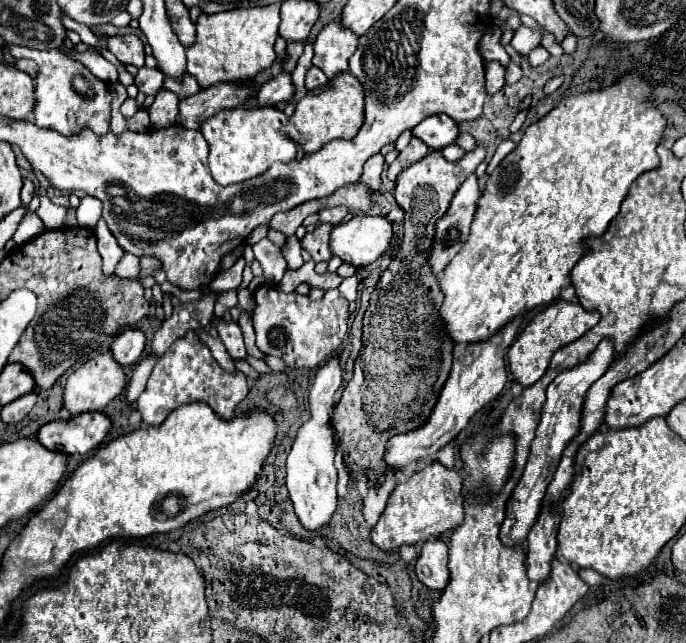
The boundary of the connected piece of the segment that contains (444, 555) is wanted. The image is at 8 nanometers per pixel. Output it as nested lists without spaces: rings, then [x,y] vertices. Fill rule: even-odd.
[[[445,540],[425,542],[415,564],[419,582],[423,582],[433,592],[441,592],[449,582],[447,562],[449,562],[449,546]]]

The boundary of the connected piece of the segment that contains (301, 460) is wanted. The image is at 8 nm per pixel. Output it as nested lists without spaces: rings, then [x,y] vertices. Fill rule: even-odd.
[[[329,360],[323,364],[313,380],[311,392],[309,392],[309,406],[311,406],[311,420],[305,422],[297,438],[293,442],[293,448],[287,458],[287,490],[289,498],[295,506],[295,514],[299,516],[301,524],[309,530],[321,528],[323,524],[329,522],[331,514],[335,512],[337,506],[337,468],[335,468],[335,436],[333,436],[333,426],[331,426],[331,414],[333,414],[333,404],[335,404],[335,394],[341,386],[341,368],[337,360]]]

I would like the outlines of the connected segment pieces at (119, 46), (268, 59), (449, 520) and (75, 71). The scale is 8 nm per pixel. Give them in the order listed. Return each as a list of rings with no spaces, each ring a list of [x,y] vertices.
[[[129,34],[129,36],[113,36],[109,40],[109,52],[115,54],[123,64],[131,64],[131,66],[145,66],[145,44]]]
[[[279,6],[235,8],[219,14],[201,14],[197,20],[197,42],[187,50],[187,72],[193,74],[201,88],[217,82],[243,82],[275,62],[273,44],[279,28]]]
[[[431,462],[423,470],[417,470],[391,492],[379,522],[371,530],[373,544],[383,550],[397,550],[401,544],[417,544],[419,540],[429,540],[431,536],[441,536],[457,528],[465,516],[461,488],[459,472],[445,468],[441,462]]]
[[[9,42],[5,46],[13,58],[31,58],[39,66],[39,74],[35,78],[35,124],[39,124],[41,128],[57,130],[63,136],[71,136],[83,126],[91,126],[99,134],[109,130],[111,94],[105,80],[93,76],[89,68],[85,68],[79,60],[67,56],[63,50],[33,50]]]

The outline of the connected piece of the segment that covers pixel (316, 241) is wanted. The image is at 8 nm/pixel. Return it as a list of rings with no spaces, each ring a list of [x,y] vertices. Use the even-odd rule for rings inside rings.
[[[319,224],[313,232],[307,232],[305,238],[301,240],[303,250],[307,250],[315,262],[323,262],[331,258],[331,250],[329,250],[331,230],[333,224]]]

